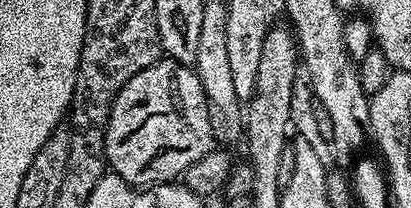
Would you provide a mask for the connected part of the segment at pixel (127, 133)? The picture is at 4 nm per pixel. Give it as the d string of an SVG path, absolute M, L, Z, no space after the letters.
M161 59L158 60L157 64L147 67L143 71L139 71L139 75L131 78L117 92L117 97L113 101L113 106L109 112L109 121L105 124L105 163L112 172L121 176L129 185L134 187L160 185L161 182L172 182L174 179L180 178L189 170L191 163L203 159L203 155L207 155L214 148L213 141L215 142L215 134L213 132L213 122L209 120L209 105L205 101L205 92L196 72L190 66L180 65L175 60Z

